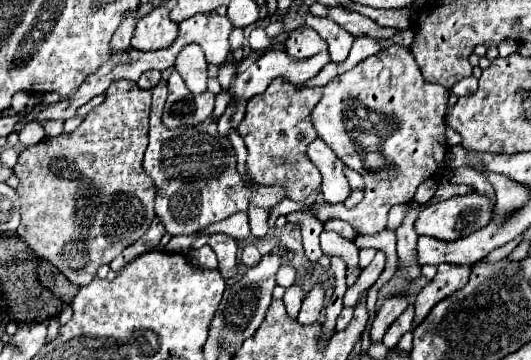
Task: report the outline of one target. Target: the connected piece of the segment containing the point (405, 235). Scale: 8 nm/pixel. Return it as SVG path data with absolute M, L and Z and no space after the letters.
M404 202L404 206L406 206L406 216L396 230L396 250L398 250L398 256L404 264L406 278L412 280L412 278L420 276L420 264L416 262L416 240L418 240L418 236L414 232L414 222L416 222L416 216L420 212L420 204Z

